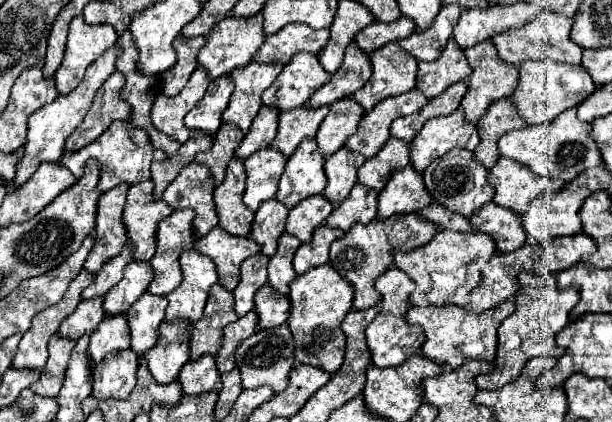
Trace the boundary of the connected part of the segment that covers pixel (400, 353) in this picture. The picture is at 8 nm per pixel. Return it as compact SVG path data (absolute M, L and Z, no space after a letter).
M391 268L391 270L383 272L375 280L375 290L381 294L381 302L379 302L381 310L379 310L375 320L365 330L367 346L369 346L369 352L371 352L371 364L373 366L379 366L379 368L399 366L409 356L419 352L419 346L423 344L423 330L419 330L419 326L409 326L403 320L403 314L409 310L409 294L411 294L413 288L415 288L415 284L399 268Z

